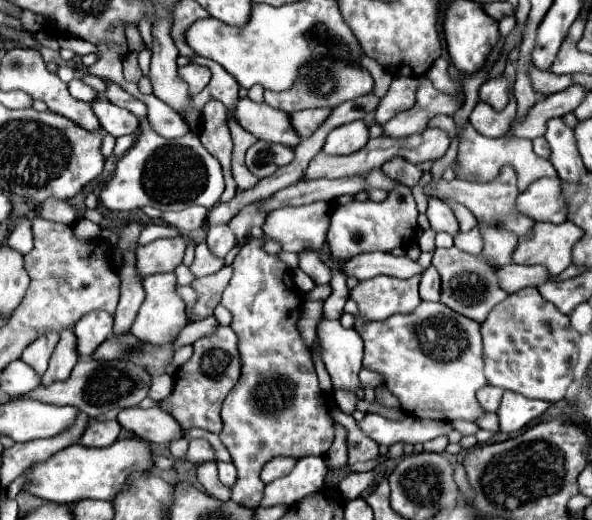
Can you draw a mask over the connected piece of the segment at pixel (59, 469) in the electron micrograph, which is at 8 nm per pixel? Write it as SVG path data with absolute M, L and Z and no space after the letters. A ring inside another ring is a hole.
M121 439L105 449L71 445L55 453L53 457L31 465L31 469L25 471L25 485L21 487L21 491L47 501L57 499L57 503L75 503L81 499L109 501L121 491L131 471L149 471L151 467L151 449L141 439Z

